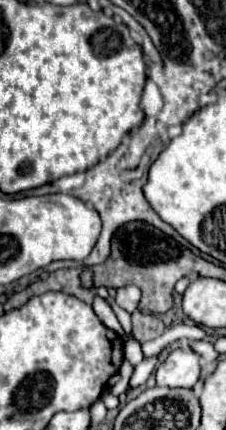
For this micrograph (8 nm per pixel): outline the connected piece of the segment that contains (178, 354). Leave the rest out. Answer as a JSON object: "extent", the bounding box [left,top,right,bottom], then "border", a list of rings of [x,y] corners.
{"extent":[157,349,199,389],"border":[[[175,349],[157,369],[157,385],[161,387],[183,387],[191,389],[199,381],[199,361],[193,351]]]}

